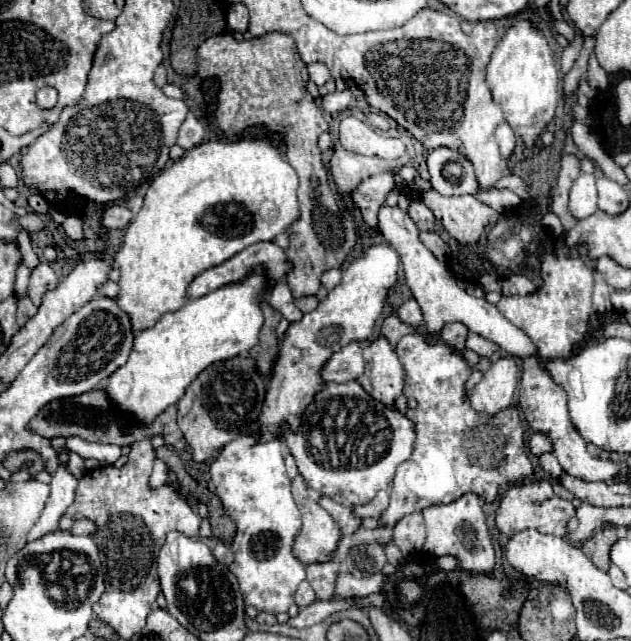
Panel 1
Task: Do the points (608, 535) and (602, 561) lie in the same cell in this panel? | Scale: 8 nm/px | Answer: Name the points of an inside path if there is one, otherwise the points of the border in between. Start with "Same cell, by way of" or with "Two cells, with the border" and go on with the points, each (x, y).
Same cell, by way of (600, 548)

